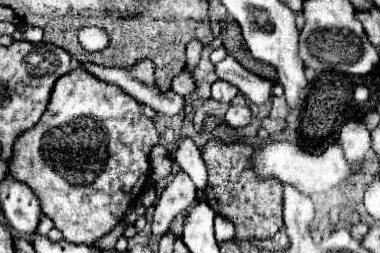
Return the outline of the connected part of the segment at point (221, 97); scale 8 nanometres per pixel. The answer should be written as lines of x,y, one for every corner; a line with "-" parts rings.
216,80
212,84
212,98
218,100
218,102
230,104
236,98
236,94
238,94
238,88
232,86
232,84
228,84
228,82
224,82
224,80

